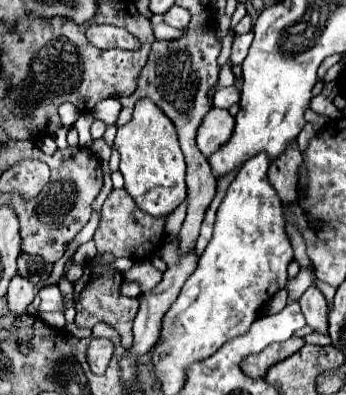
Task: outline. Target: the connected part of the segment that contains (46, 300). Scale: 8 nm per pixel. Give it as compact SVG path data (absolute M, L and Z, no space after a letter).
M46 284L44 288L40 288L38 296L40 296L42 312L64 312L66 304L64 304L64 296L62 296L58 284Z

